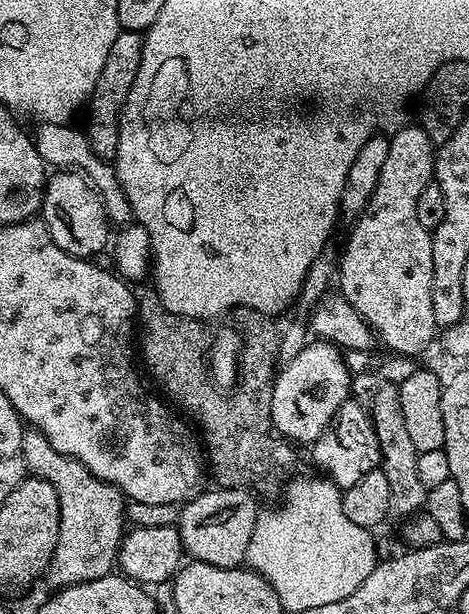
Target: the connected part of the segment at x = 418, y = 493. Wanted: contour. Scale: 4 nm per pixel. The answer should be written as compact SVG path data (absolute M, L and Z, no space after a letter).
M361 373L352 379L351 396L360 402L365 402L365 407L371 414L379 443L381 467L385 478L389 478L391 516L395 518L415 516L426 505L427 489L421 486L421 478L417 478L417 458L420 452L413 446L405 427L405 417L401 414L399 386L385 381L377 373Z

